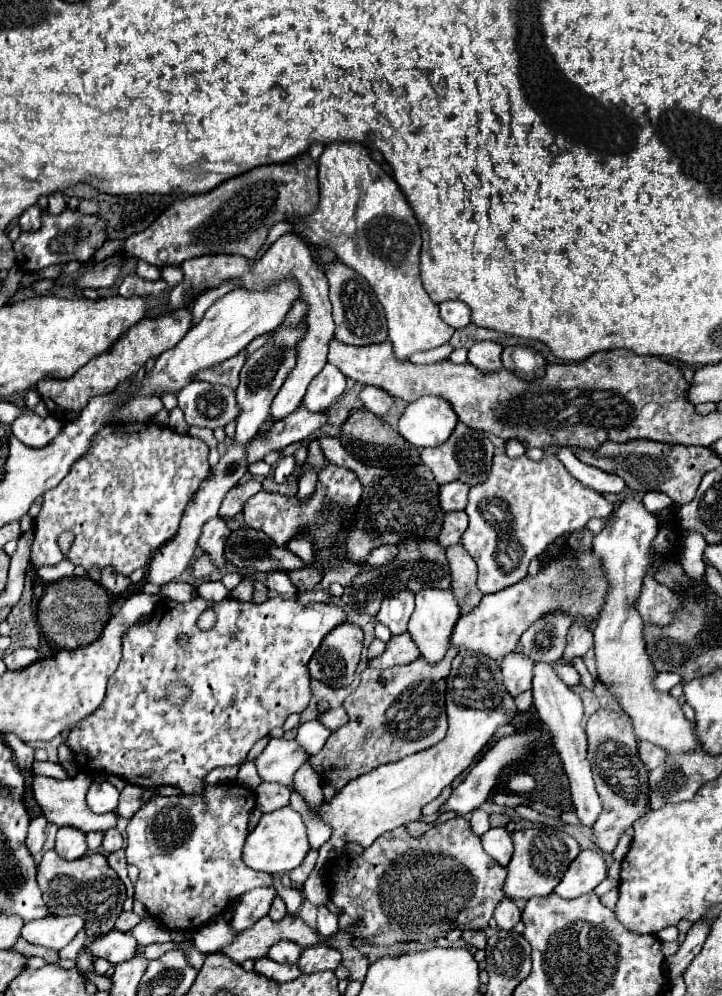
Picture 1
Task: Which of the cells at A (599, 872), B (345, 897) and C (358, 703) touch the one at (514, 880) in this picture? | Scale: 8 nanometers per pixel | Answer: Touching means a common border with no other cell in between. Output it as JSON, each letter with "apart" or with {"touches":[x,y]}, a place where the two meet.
{"A":{"touches":[565,871]},"B":{"touches":[504,882]},"C":"apart"}

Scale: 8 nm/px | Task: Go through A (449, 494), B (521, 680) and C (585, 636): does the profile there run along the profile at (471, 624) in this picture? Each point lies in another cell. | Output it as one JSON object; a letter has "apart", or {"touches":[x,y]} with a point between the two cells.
{"A":"apart","B":{"touches":[507,654]},"C":{"touches":[584,620]}}

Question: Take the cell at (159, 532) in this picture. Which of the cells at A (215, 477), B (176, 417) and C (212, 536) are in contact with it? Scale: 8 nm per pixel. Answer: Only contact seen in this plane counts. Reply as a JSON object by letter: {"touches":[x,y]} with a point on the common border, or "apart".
{"A":{"touches":[179,522]},"B":{"touches":[177,431]},"C":"apart"}

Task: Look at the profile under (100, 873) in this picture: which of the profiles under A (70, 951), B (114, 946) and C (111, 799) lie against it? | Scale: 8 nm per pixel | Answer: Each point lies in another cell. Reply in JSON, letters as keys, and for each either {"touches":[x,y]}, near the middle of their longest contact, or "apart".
{"A":{"touches":[86,934]},"B":{"touches":[101,933]},"C":"apart"}

